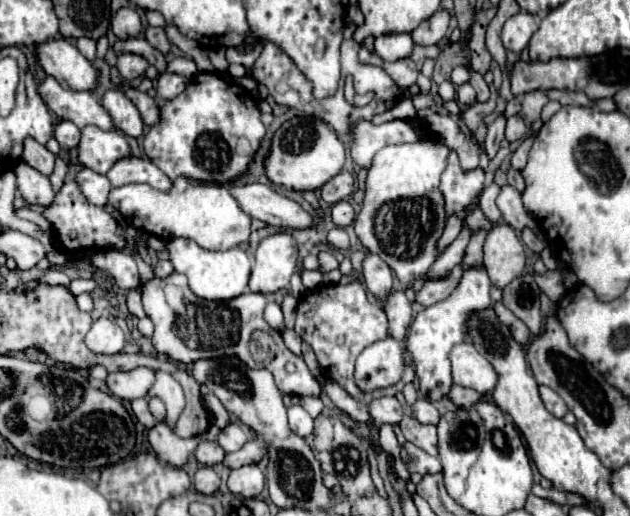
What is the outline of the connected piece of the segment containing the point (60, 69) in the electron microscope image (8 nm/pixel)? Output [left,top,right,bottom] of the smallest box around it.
[38,39,98,91]

